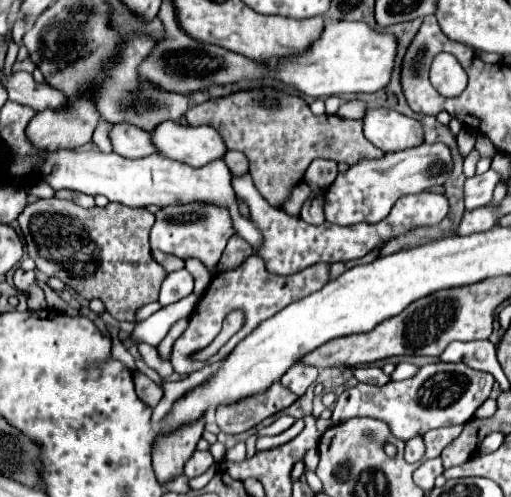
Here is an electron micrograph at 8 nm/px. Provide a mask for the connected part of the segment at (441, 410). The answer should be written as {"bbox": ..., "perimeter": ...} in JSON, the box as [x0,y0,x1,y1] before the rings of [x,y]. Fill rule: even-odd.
{"bbox":[331,361,495,441],"perimeter":[[[437,361],[423,365],[415,377],[405,381],[389,381],[383,387],[359,383],[357,387],[343,391],[335,405],[335,417],[331,417],[331,421],[337,425],[359,415],[375,417],[385,421],[395,437],[407,441],[415,435],[427,433],[429,429],[467,423],[473,417],[475,409],[489,397],[493,383],[495,379],[491,373],[481,373],[461,363]]]}

